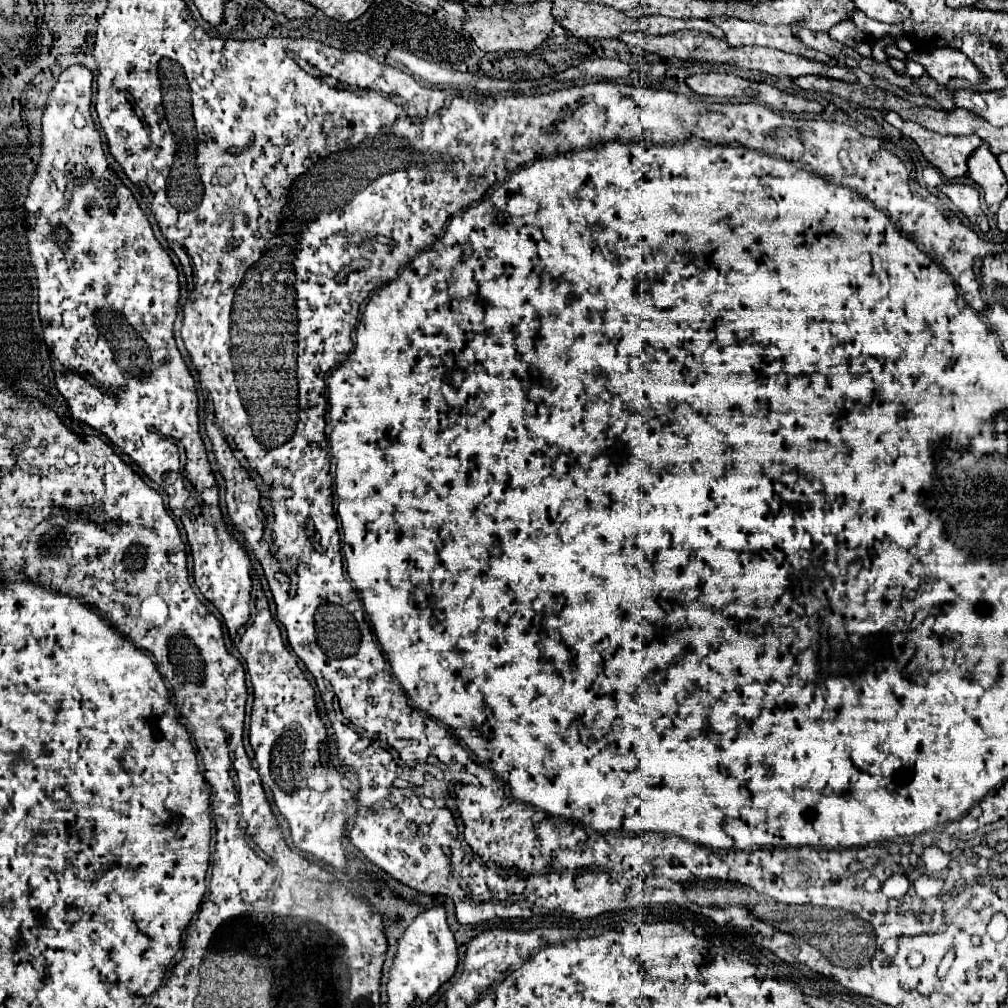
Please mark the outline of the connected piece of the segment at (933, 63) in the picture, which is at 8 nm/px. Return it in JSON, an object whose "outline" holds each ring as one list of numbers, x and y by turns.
{"outline":[[932,48,932,50,916,50,916,56,908,56,908,60,916,60,924,66,924,74,934,78,940,86,948,86,952,78,964,78,970,84,978,84,982,80,982,72,970,64,970,58,958,52,956,48]]}

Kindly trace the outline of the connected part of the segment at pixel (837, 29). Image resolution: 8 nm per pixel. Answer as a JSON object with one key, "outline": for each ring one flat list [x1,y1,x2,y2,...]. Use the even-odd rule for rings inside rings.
{"outline":[[844,20,844,22,836,24,834,28,830,28,828,34,836,42,840,42,840,44,852,48,852,50,856,50,860,56,864,56,864,58,872,56,872,42,870,42,870,38,864,32,860,32,856,28,856,24]]}

